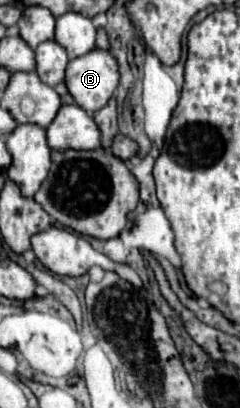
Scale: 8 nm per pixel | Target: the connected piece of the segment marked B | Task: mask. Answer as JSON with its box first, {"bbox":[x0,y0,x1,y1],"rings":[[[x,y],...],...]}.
{"bbox":[64,49,118,113],"rings":[[[94,49],[70,61],[64,83],[74,101],[82,105],[82,109],[86,109],[88,113],[94,113],[104,107],[118,89],[118,61],[112,51]]]}

